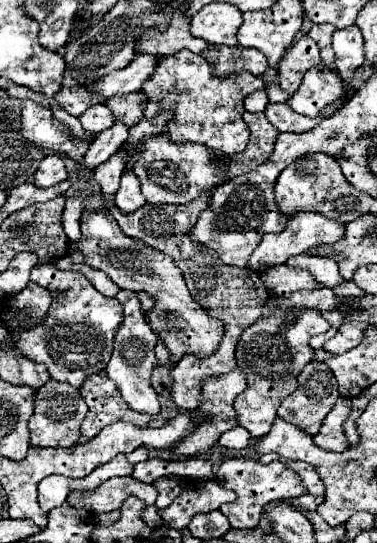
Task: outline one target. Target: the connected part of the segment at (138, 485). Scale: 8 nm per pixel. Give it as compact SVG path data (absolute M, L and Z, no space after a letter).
M131 476L129 478L111 478L91 492L71 492L67 496L67 502L73 508L85 508L87 512L101 514L101 512L111 512L111 510L121 508L121 504L129 496L137 496L145 504L155 504L157 490L153 484L137 482Z

